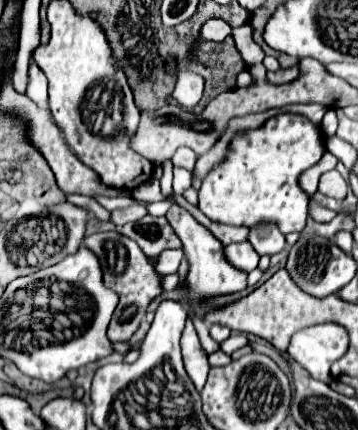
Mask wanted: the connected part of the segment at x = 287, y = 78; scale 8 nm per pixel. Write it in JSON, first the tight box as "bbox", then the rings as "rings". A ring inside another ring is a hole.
{"bbox":[269,64,301,84],"rings":[[[299,64],[291,66],[291,68],[279,68],[277,72],[269,72],[269,80],[273,84],[287,84],[287,82],[293,82],[295,78],[299,78],[301,70],[299,70]]]}

